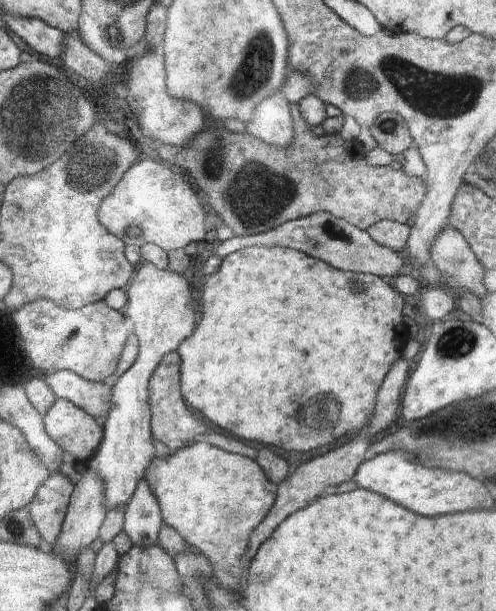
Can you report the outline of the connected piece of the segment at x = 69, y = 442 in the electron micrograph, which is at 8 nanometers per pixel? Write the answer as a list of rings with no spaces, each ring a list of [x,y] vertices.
[[[56,398],[43,418],[47,435],[63,449],[65,454],[70,454],[77,464],[89,459],[97,451],[97,447],[100,447],[99,443],[102,442],[101,437],[104,437],[104,429],[95,423],[94,417],[89,417],[84,408],[77,407],[71,401]]]

